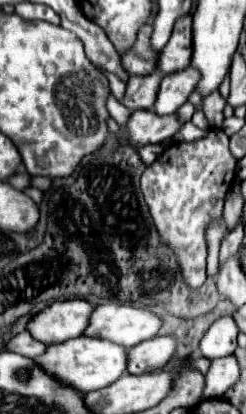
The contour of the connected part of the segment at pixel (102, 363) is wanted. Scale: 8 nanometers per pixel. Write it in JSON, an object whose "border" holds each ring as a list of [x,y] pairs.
{"border":[[[78,336],[78,338],[66,340],[62,344],[50,346],[50,352],[46,352],[46,356],[38,356],[34,360],[38,360],[42,364],[42,368],[48,368],[54,378],[62,380],[62,384],[82,388],[82,392],[92,392],[92,390],[114,384],[122,374],[126,374],[128,348],[114,344],[110,340]]]}

